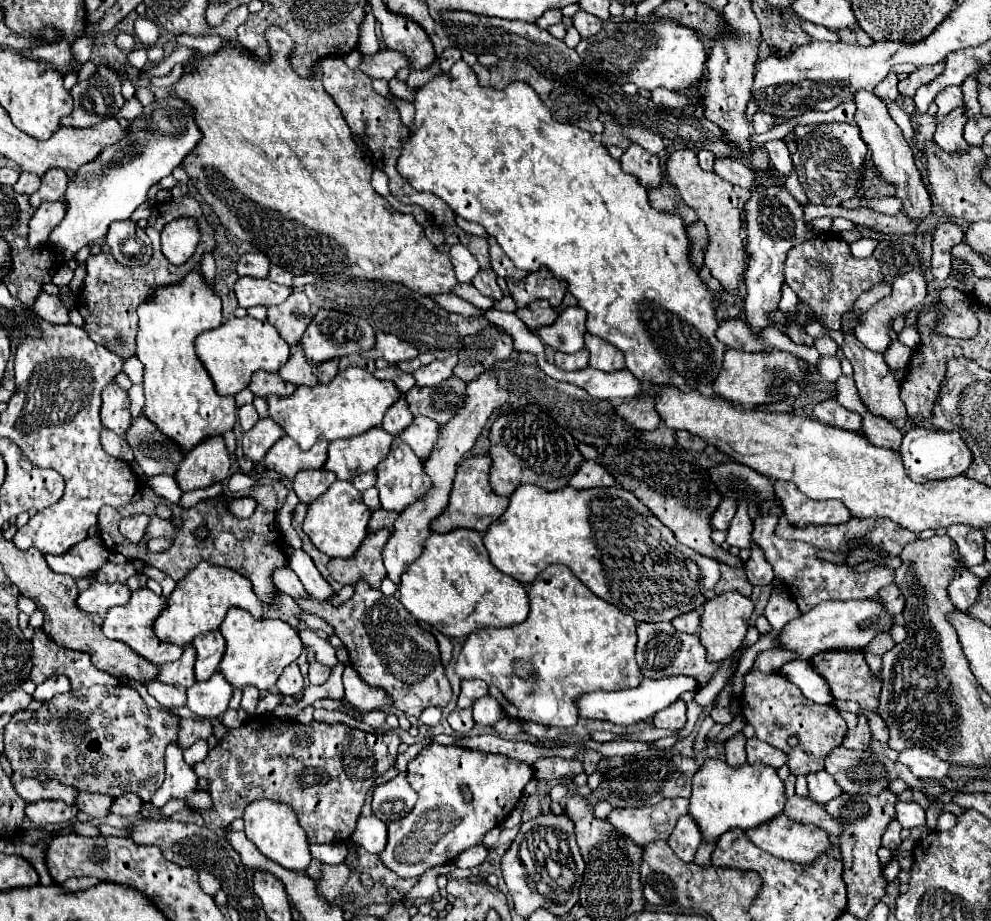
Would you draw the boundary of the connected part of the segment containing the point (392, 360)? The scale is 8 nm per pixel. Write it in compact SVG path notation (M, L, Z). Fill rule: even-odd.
M378 332L376 334L376 348L368 352L372 358L382 358L388 364L398 364L404 360L414 360L418 356L418 348L412 344L406 344L404 340L398 340L392 334Z

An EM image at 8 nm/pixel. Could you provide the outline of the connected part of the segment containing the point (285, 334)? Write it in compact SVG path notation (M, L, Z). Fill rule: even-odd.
M294 290L284 304L268 308L268 322L290 346L300 344L302 334L306 332L312 318L314 314L310 310L310 300L298 290Z

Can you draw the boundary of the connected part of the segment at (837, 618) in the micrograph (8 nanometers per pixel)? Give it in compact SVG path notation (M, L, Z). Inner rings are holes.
M848 600L848 602L822 602L806 614L800 614L790 624L782 628L776 636L776 644L780 650L796 652L800 660L810 660L814 654L822 650L836 648L858 648L870 644L876 632L888 632L892 626L892 618L882 610L880 602L872 600Z

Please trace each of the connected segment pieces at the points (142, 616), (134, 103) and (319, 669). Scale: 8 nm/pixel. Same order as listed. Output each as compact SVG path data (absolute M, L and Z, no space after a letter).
M140 588L136 592L132 592L130 600L124 604L124 606L114 606L110 608L110 612L106 614L104 618L104 624L102 624L102 632L112 638L112 640L120 640L120 642L126 642L136 654L140 654L142 658L146 658L150 664L154 666L162 666L166 662L174 662L182 656L184 648L182 646L174 646L174 644L168 644L168 642L162 642L158 640L158 636L154 634L152 626L154 626L154 620L160 616L160 612L166 610L166 598L162 596L156 596L152 590L148 588Z
M134 96L134 98L130 98L124 106L122 106L122 110L118 112L118 116L120 118L126 118L128 122L132 120L132 118L138 118L138 114L142 114L142 104L140 104L140 100Z
M308 650L308 662L310 662L310 674L308 674L310 684L324 684L324 682L328 680L328 676L330 676L330 670L332 670L332 668L316 662L312 650Z

